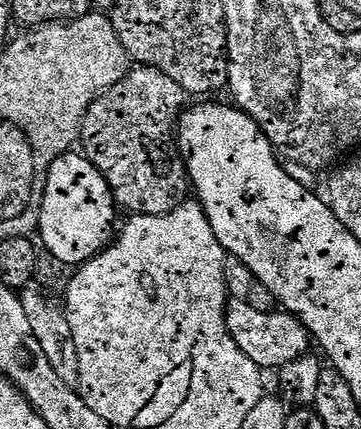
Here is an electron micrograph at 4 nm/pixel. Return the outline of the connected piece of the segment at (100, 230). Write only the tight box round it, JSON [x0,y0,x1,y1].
[50,151,118,259]

